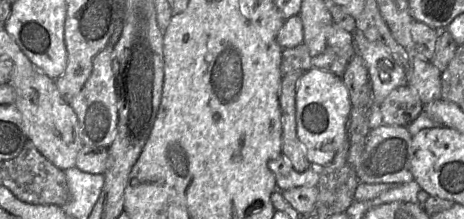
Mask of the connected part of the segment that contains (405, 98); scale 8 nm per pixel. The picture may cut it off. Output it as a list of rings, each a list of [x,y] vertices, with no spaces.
[[[408,84],[399,86],[381,104],[383,125],[407,127],[423,112],[423,107],[419,96]]]

